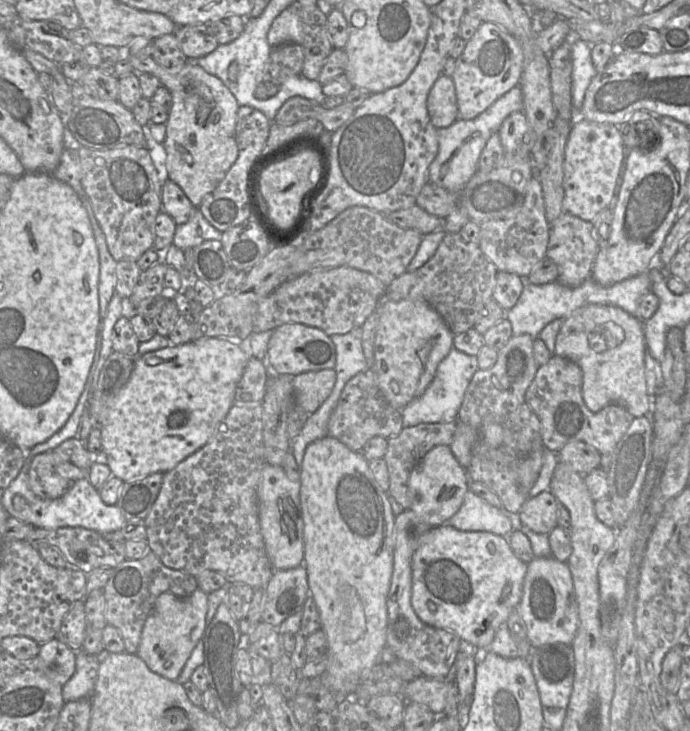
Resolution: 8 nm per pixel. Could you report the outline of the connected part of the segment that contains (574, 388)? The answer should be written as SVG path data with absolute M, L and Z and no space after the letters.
M551 355L549 361L540 366L528 387L526 402L537 415L541 424L541 442L553 452L559 452L567 443L582 441L593 446L600 454L600 468L608 471L614 450L635 419L626 408L612 403L598 412L592 412L582 398L582 371L573 361Z

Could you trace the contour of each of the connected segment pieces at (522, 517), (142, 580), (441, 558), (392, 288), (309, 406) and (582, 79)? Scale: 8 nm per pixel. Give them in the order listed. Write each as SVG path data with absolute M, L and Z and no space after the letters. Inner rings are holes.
M550 490L528 497L517 513L520 526L548 535L558 525L560 502Z
M149 550L139 560L125 560L112 569L103 592L106 600L105 620L116 627L123 638L125 651L137 654L142 629L155 605L156 599L165 592L178 597L188 597L198 588L197 580L187 572L165 566L156 554Z
M449 524L432 527L422 537L420 544L412 557L411 604L417 616L424 623L454 632L466 646L472 646L476 648L476 650L488 650L500 625L507 622L510 613L518 607L521 601L527 567L527 563L518 558L514 553L506 536L497 535L489 531L462 531Z
M446 233L435 254L415 271L406 271L386 287L385 297L400 301L421 298L429 303L444 319L450 330L456 335L473 328L478 314L492 299L496 285L497 267L484 255L478 244L464 241L459 233Z
M322 369L294 375L292 386L295 405L313 413L331 394L336 381L334 369Z
M578 37L570 40L570 52L572 60L571 74L571 98L572 98L572 123L583 119L580 110L583 105L586 90L597 74L592 57L591 45Z

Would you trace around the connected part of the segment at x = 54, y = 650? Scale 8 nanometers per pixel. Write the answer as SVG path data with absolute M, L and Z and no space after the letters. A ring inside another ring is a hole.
M57 639L40 644L38 658L47 678L63 686L74 674L76 652Z

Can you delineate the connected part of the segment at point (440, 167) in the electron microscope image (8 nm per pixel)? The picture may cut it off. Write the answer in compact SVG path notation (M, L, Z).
M514 86L498 98L490 107L469 120L458 119L446 128L437 128L438 153L429 166L429 182L439 185L449 192L460 192L478 170L480 154L492 134L498 132L507 116L523 111L523 95L520 86Z

